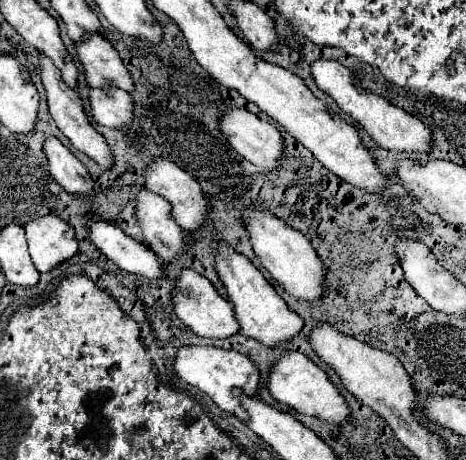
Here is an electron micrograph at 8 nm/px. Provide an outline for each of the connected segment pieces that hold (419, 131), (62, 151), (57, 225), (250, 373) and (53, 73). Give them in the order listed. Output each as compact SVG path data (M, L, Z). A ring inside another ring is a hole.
M320 59L320 61L312 63L312 75L316 79L316 85L324 93L328 93L344 113L352 115L380 147L398 151L398 153L430 153L432 151L432 129L428 125L424 125L414 115L406 113L404 109L388 103L384 97L364 91L360 87L358 79L352 75L352 71L346 69L344 65L340 65L338 61Z
M48 137L44 141L44 153L50 161L50 175L60 187L64 187L66 193L80 197L92 195L94 181L82 161L74 157L70 149L66 149L56 137Z
M44 215L26 227L30 257L40 273L48 273L78 253L74 229L56 215Z
M186 345L186 347L178 349L178 357L174 361L174 367L176 367L176 373L180 379L184 379L188 385L202 389L220 409L228 411L230 415L238 417L244 423L248 421L246 409L242 407L240 399L232 395L234 389L240 389L240 393L246 397L258 397L258 393L260 393L260 371L248 355L238 353L238 351L216 349L216 347Z
M40 55L40 67L42 67L42 83L44 83L44 89L46 89L46 95L48 95L48 109L50 109L50 115L54 119L54 123L58 125L58 129L70 139L70 143L86 153L92 161L96 161L102 169L112 169L114 163L112 163L112 151L104 139L102 133L98 133L94 129L94 125L90 123L86 111L84 111L84 103L82 99L78 97L78 93L74 89L70 89L64 81L62 81L62 75L58 71L58 67L54 67L54 63L50 59L46 59L46 55Z

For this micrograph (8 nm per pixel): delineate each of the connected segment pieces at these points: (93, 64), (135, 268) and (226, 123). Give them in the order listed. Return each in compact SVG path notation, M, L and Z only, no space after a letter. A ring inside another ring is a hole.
M102 35L86 37L82 43L76 45L76 49L86 71L86 81L92 87L118 87L128 93L134 91L132 75L122 63L120 53Z
M88 219L88 227L92 243L120 269L150 279L164 277L162 261L156 257L154 251L150 251L150 247L146 247L146 243L124 235L122 229L110 221Z
M228 109L220 121L220 129L246 161L266 169L278 165L284 143L280 131L272 123L248 113L246 109Z

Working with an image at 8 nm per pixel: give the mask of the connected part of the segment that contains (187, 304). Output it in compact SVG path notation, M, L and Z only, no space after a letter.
M192 269L182 271L182 275L178 279L178 287L172 293L172 301L174 301L174 311L176 311L178 319L200 337L226 339L226 337L240 333L240 327L238 327L238 321L234 319L230 301L224 299L222 295L218 295L218 291L212 287L212 283L206 277L198 275Z

